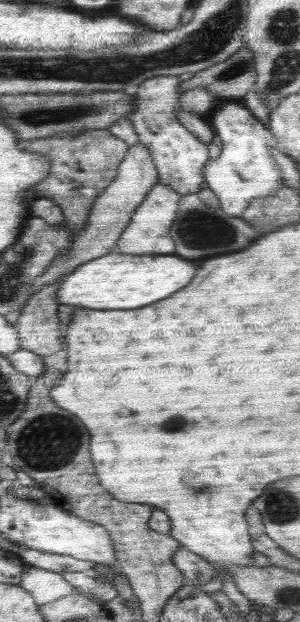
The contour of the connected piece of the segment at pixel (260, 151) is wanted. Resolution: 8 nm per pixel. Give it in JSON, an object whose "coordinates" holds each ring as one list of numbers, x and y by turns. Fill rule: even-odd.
{"coordinates":[[233,100,226,101,226,103,210,112,207,116,211,128,215,132,218,141,221,141,220,148,222,153,216,160,209,160,204,167,204,187,210,189,219,199,221,208,232,217,241,217,242,212,252,203,256,197,264,197,273,195,273,193,280,192,284,187,281,176,282,172,275,160,269,155,270,148,277,148,276,140,270,134,266,125,253,116,250,109,242,106,239,102]]}

